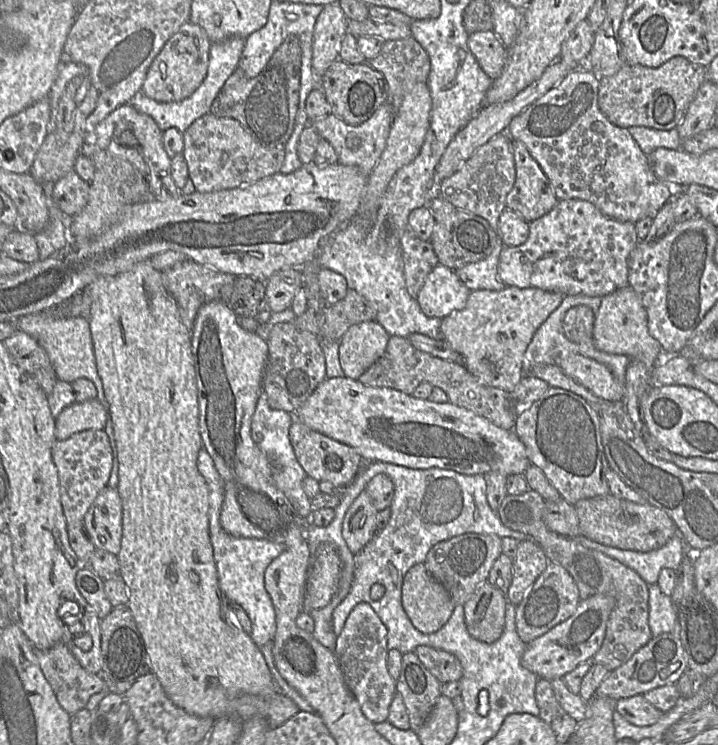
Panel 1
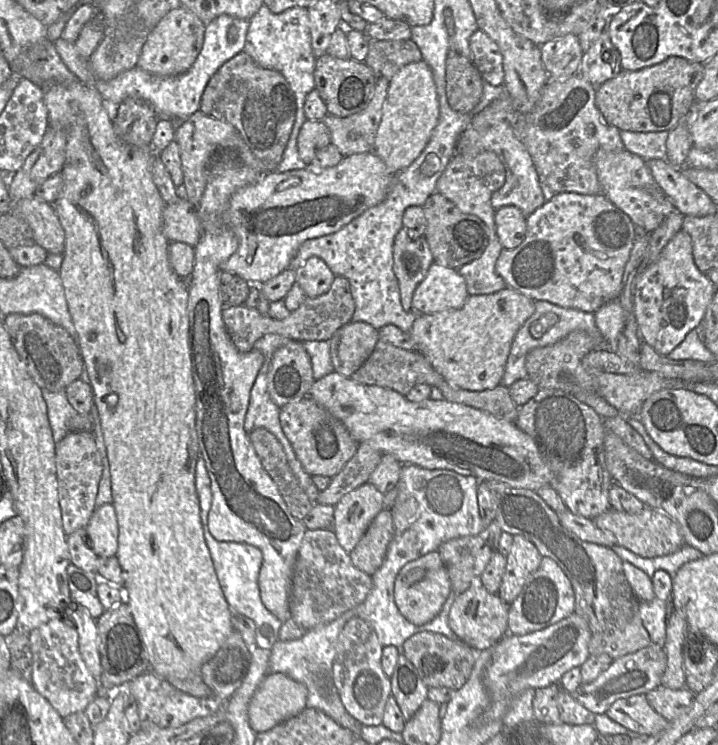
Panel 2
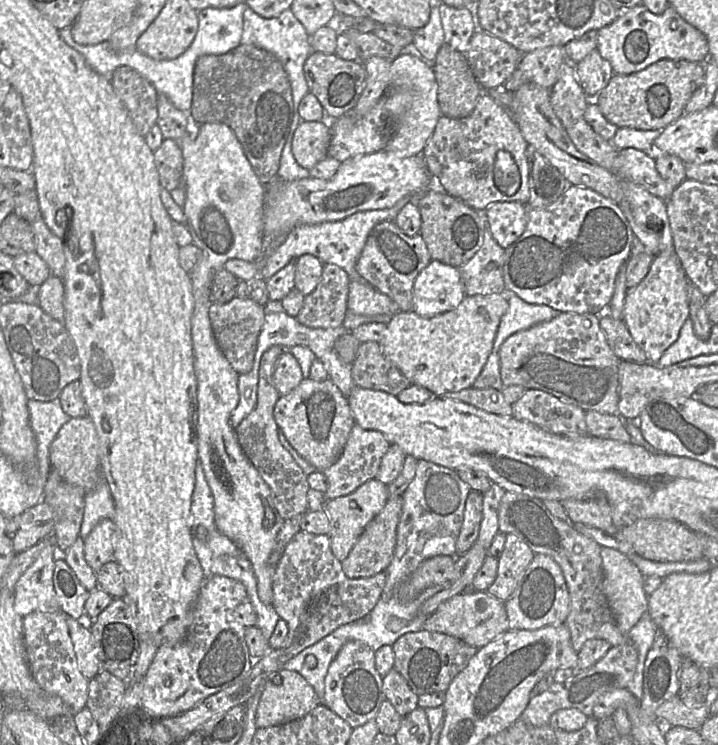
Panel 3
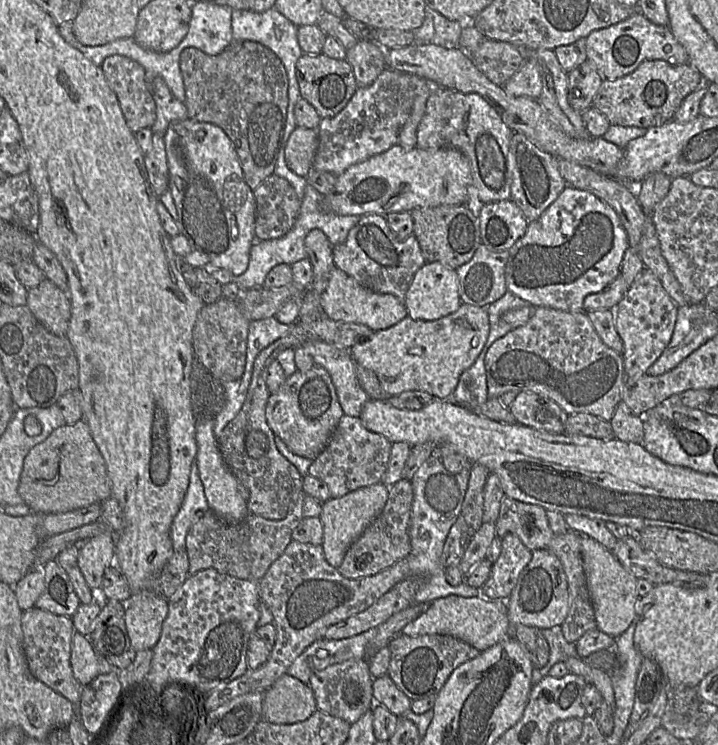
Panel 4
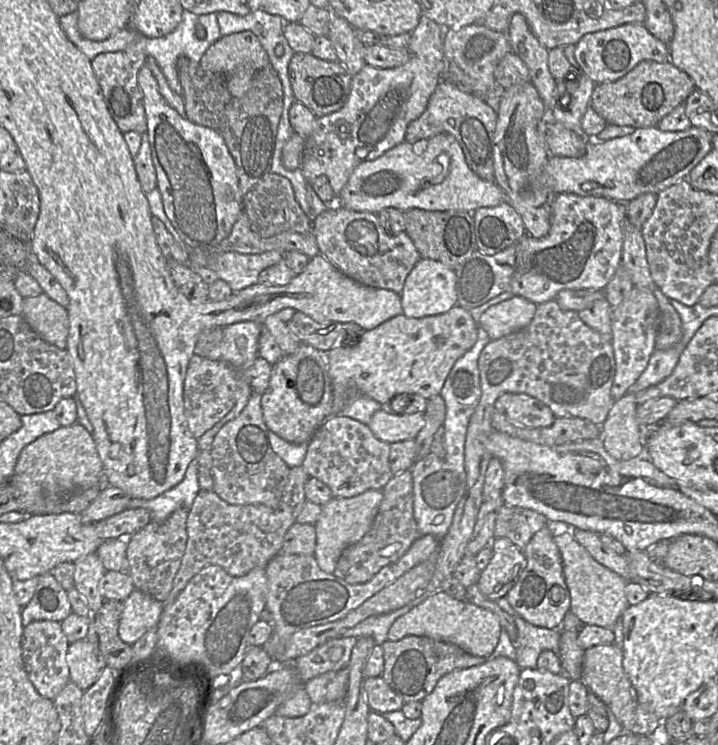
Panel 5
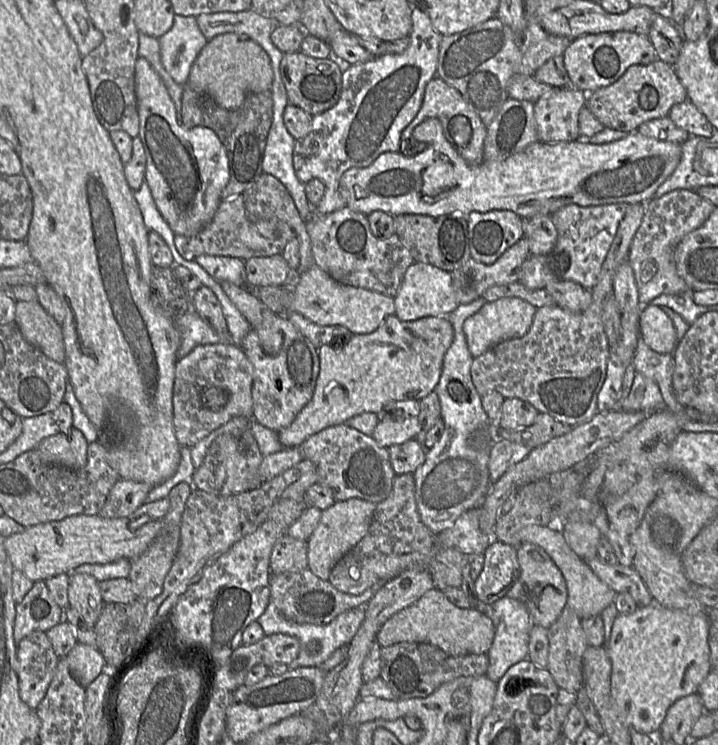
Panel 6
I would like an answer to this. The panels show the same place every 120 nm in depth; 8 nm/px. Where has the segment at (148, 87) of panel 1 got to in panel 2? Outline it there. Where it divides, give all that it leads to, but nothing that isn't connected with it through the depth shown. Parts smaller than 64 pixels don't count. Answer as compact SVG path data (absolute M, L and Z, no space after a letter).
M183 6L171 10L146 36L137 67L163 77L178 76L187 72L201 51L205 26L193 12Z

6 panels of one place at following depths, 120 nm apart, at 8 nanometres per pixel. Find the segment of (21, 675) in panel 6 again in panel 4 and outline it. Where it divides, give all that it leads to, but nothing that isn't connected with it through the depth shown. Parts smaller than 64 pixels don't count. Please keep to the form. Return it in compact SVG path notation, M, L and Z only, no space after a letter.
M32 607L23 612L21 626L23 650L33 676L77 706L83 686L74 677L70 665L71 641L74 633L71 617Z

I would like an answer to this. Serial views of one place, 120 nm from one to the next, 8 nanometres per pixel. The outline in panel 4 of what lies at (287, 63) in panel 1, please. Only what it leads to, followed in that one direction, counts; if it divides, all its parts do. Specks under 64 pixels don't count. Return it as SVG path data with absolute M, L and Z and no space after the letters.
M233 41L223 52L209 55L189 47L180 54L180 71L185 88L188 118L220 127L232 141L240 160L244 179L254 191L274 174L288 110L288 76L280 58L256 41Z

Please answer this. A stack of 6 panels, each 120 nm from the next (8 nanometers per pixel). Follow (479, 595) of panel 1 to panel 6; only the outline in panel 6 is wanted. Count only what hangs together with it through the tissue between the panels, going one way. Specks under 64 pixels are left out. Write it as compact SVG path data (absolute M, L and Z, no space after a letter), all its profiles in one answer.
M436 588L425 592L420 599L393 614L381 627L375 641L381 647L400 642L417 642L434 645L453 656L487 654L495 635L490 618L474 607L462 609L452 604L445 594Z

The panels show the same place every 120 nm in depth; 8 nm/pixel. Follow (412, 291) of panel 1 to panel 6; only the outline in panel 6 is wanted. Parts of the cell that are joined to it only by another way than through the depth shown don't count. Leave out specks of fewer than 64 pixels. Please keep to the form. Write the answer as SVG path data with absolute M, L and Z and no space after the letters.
M347 206L306 220L313 263L337 282L395 297L407 268L415 262L397 235L380 239L372 233L367 216Z

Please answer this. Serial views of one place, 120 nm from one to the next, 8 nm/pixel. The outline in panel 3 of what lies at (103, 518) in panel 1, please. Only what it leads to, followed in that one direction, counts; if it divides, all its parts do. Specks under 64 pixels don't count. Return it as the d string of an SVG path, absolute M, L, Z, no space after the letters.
M113 519L99 521L84 539L84 558L94 572L114 560L115 523Z

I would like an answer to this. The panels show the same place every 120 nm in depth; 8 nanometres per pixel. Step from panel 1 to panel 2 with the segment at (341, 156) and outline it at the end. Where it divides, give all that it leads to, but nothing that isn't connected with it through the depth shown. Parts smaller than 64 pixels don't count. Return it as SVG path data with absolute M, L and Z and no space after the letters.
M378 77L367 107L348 117L327 114L323 120L331 134L331 144L344 156L372 152L381 122L389 80Z

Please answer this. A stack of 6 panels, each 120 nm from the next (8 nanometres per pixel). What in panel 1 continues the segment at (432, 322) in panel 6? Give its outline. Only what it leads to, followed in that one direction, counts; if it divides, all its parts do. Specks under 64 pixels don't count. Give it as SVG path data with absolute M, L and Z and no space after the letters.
M538 288L471 291L462 310L442 318L441 338L462 356L466 369L479 381L512 393L524 376L524 354L533 335L563 299L560 293Z

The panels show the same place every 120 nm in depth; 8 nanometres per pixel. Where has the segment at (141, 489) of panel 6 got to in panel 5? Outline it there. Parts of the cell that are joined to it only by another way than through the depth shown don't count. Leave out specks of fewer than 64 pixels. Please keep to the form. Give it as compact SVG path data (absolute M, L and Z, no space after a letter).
M107 486L101 490L94 501L80 513L81 519L84 523L94 523L106 519L124 511L130 499L130 495L124 490L114 486Z

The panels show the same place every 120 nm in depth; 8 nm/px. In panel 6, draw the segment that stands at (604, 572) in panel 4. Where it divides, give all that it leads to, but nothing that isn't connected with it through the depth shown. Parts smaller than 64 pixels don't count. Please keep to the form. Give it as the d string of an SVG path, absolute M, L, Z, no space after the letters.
M531 525L520 530L520 539L522 543L530 542L540 546L551 557L566 582L568 592L566 605L581 619L601 615L601 612L613 602L617 593L602 582L589 565L569 547L560 529Z

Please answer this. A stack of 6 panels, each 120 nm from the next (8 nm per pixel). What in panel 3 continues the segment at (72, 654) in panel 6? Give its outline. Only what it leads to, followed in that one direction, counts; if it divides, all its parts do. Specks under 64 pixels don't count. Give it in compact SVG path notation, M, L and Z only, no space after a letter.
M66 616L73 643L77 665L82 675L90 680L101 672L98 650L90 629L83 627L76 619Z

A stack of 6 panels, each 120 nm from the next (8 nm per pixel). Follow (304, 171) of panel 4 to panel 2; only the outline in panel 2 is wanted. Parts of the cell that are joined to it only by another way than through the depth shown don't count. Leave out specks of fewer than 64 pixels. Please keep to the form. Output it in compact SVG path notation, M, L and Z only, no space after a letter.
M306 120L302 125L297 148L300 159L310 166L318 151L331 144L331 134L323 121Z

